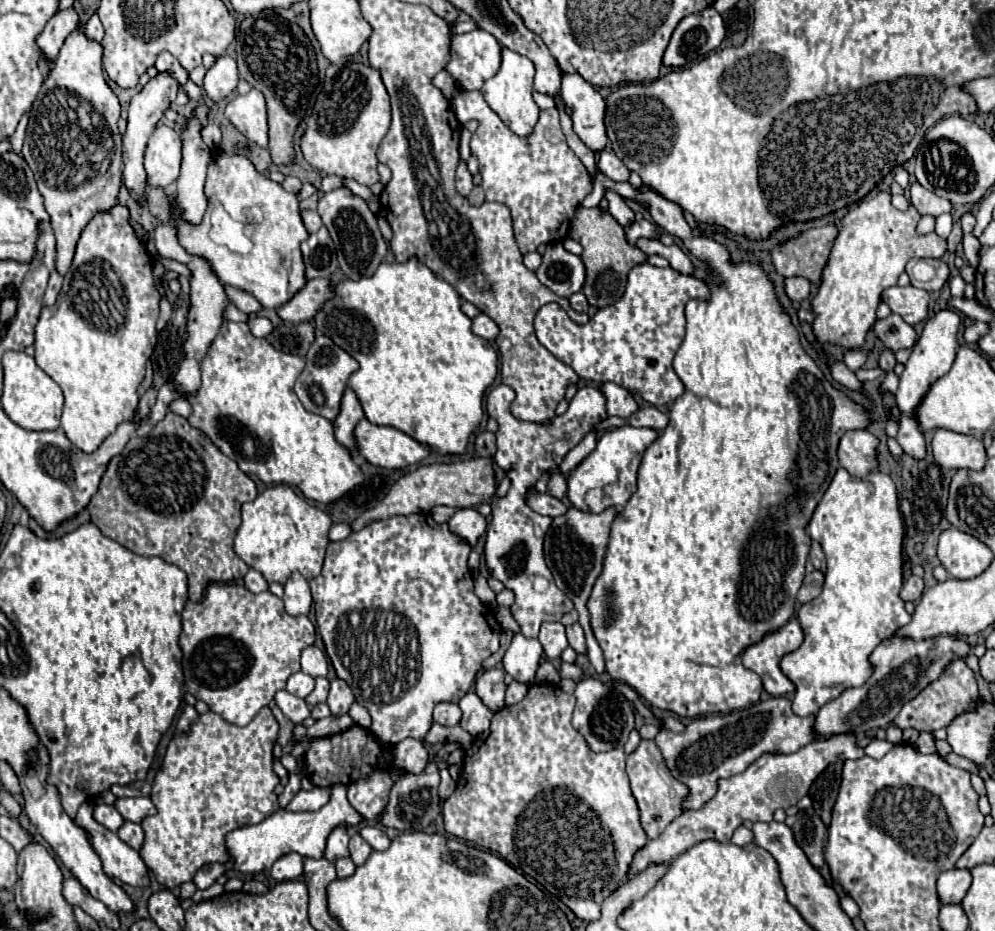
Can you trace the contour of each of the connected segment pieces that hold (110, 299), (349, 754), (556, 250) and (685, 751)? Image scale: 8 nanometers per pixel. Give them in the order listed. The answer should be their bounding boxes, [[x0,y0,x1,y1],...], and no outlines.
[[35,205,161,453],[305,725,383,787],[535,243,585,297],[655,697,815,809]]

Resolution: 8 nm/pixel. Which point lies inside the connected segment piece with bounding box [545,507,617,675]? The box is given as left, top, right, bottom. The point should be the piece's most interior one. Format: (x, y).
(575, 544)

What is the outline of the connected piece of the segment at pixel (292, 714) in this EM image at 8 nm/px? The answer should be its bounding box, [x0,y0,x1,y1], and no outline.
[275,689,311,725]

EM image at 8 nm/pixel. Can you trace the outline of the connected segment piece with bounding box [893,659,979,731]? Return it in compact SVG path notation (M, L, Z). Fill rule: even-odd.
M955 659L947 665L947 669L929 683L915 699L903 705L899 715L893 719L893 725L899 729L917 729L917 731L937 731L937 729L947 729L949 723L969 711L975 711L979 703L979 691L977 691L977 681L973 671L965 665L965 659Z

